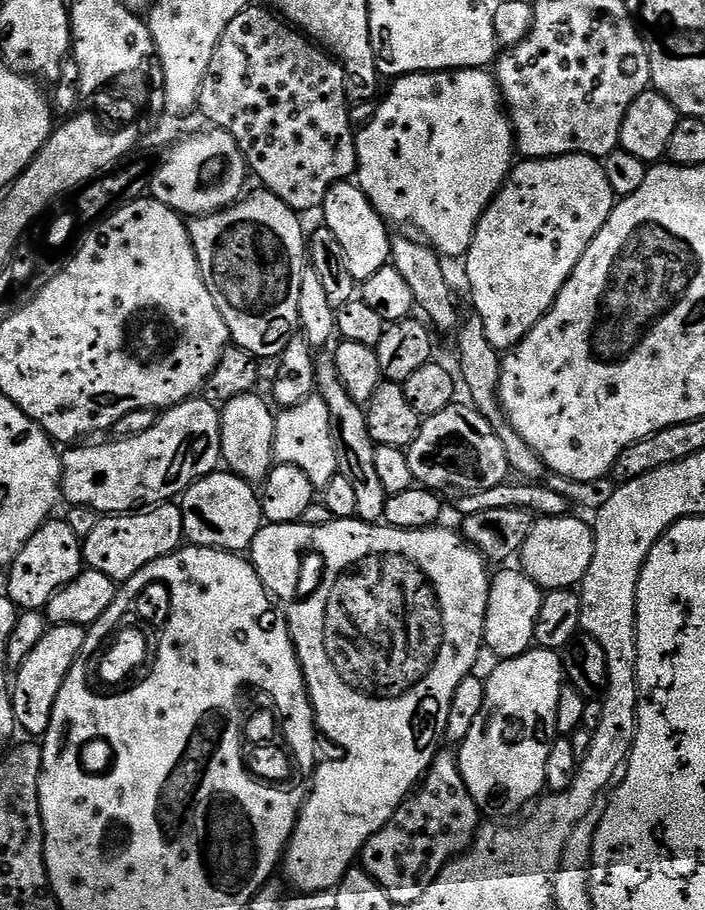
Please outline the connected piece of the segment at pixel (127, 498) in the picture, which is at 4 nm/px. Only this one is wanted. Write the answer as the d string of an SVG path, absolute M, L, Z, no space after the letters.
M203 398L183 400L181 404L167 409L156 424L146 430L146 434L109 441L109 444L88 444L85 448L72 446L63 453L60 470L63 499L68 500L69 505L86 506L98 514L131 514L137 510L151 510L175 501L193 482L221 467L220 408Z

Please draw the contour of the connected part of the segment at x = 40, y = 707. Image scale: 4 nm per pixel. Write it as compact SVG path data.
M58 624L49 627L44 636L30 650L26 662L15 669L14 679L10 684L12 709L16 719L16 727L22 733L29 732L29 737L43 737L50 726L50 714L54 714L54 702L58 698L58 690L62 690L62 682L66 682L66 674L70 674L70 666L81 659L86 632L78 624Z

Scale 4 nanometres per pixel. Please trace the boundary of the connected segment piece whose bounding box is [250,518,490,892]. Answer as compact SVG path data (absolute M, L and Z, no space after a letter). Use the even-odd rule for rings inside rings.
M335 518L327 521L329 524L308 524L297 522L295 524L269 524L265 523L258 530L250 549L250 559L256 568L258 578L264 583L265 588L277 601L288 600L296 592L300 584L300 555L303 552L317 552L324 559L324 577L320 585L309 594L305 600L292 604L286 612L288 629L296 647L296 657L300 660L300 668L304 671L304 687L306 699L312 703L316 715L316 727L319 735L324 736L332 744L337 744L344 751L341 760L328 760L317 763L316 771L310 781L310 787L304 803L300 806L300 814L296 818L296 828L292 831L286 849L286 864L288 860L287 883L297 888L300 892L324 892L335 889L348 869L357 863L360 851L366 842L386 822L390 822L392 815L398 810L403 800L407 800L410 793L424 779L424 773L431 766L433 758L442 748L442 737L446 718L450 718L450 702L454 698L454 690L471 674L474 658L484 644L484 619L488 605L488 585L490 583L489 565L483 556L464 539L459 531L451 532L448 528L433 526L422 530L402 530L389 528L383 523L368 524L365 520L353 518L338 520Z

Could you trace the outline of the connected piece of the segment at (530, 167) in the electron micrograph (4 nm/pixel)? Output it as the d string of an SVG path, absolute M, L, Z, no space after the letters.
M573 154L551 158L524 158L513 167L512 171L508 173L507 180L501 186L500 193L488 203L488 208L480 215L480 221L474 230L474 238L468 247L467 257L463 261L463 264L465 263L464 272L468 275L468 284L472 287L472 304L476 307L473 309L475 315L482 318L482 326L486 326L486 338L490 338L490 346L494 346L498 350L511 350L528 337L532 327L552 309L552 304L558 298L562 286L566 286L566 282L572 277L574 266L578 266L582 254L586 254L590 242L594 242L598 230L602 230L602 226L606 226L612 209L616 207L617 203L618 197L606 179L603 163L597 157Z

